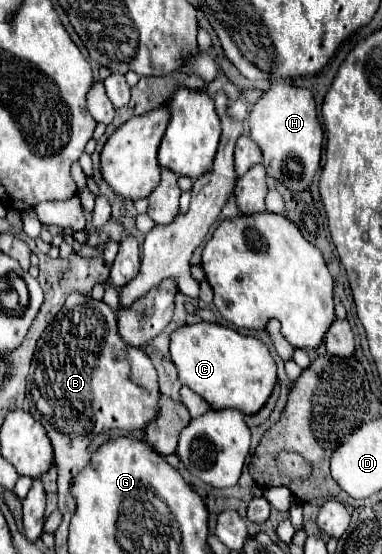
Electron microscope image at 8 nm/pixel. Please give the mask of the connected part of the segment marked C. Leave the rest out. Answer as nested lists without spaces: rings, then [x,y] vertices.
[[[212,322],[182,326],[172,334],[170,354],[178,368],[180,382],[190,386],[214,408],[234,408],[242,414],[256,414],[276,386],[276,364],[266,344],[228,326]]]

